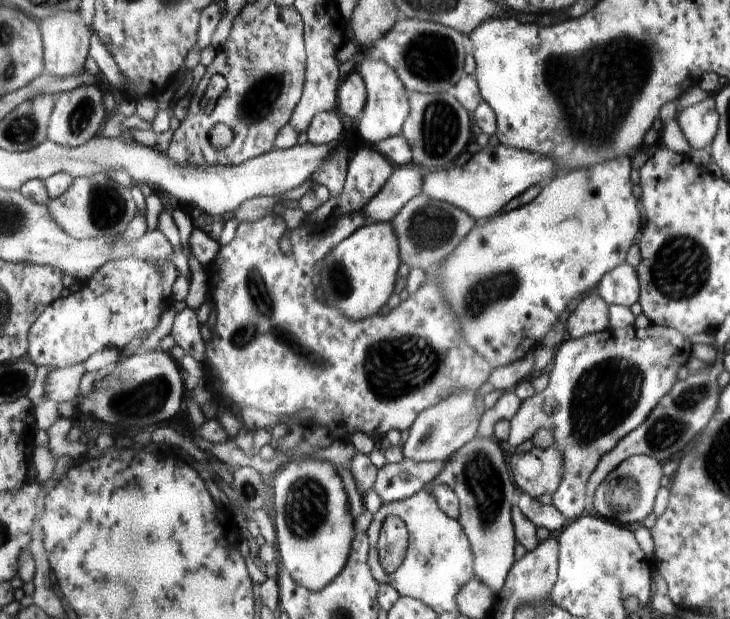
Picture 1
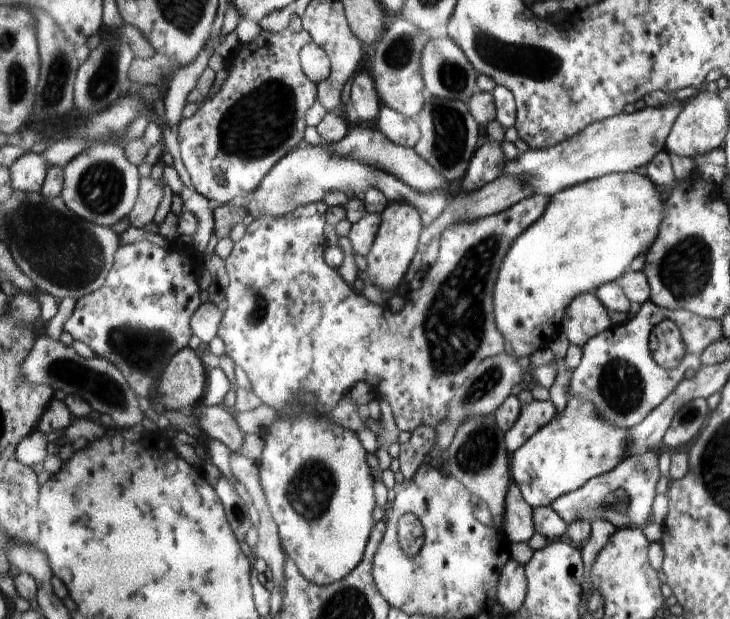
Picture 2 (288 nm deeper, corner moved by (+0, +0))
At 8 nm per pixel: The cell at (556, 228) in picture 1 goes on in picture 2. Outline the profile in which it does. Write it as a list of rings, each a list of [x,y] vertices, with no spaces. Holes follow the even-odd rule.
[[[633,172],[607,174],[599,180],[577,184],[553,196],[545,216],[513,244],[497,280],[495,318],[517,358],[537,356],[537,352],[549,348],[561,334],[565,334],[567,308],[575,296],[595,292],[599,286],[615,282],[615,278],[625,274],[625,268],[635,256],[647,254],[659,236],[659,226],[665,218],[663,204],[667,204],[655,188],[657,186],[653,186],[647,176]]]

